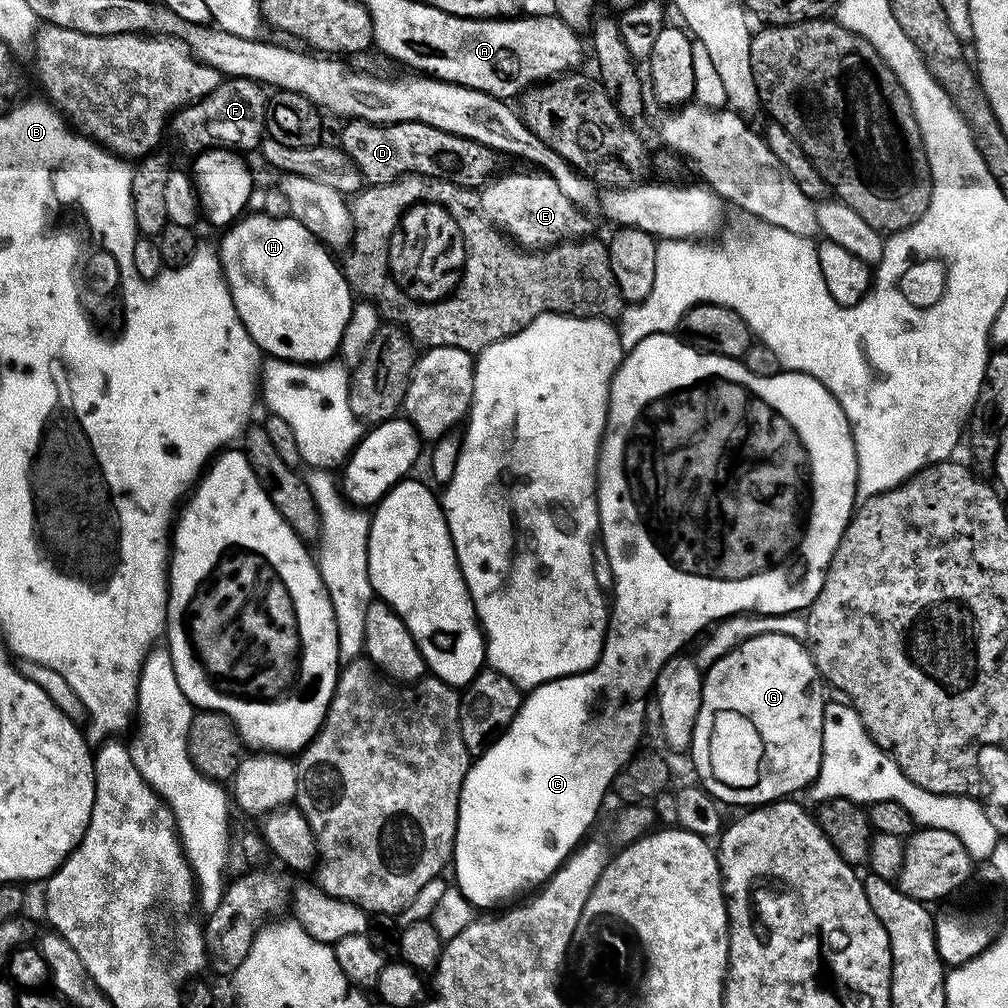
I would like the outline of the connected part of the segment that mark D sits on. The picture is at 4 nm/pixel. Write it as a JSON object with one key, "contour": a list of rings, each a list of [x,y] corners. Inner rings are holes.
{"contour":[[[349,119],[345,124],[348,125],[340,132],[339,147],[352,159],[369,185],[414,175],[452,180],[464,188],[476,190],[493,179],[497,171],[498,156],[492,149],[417,120],[401,124],[372,124],[368,120]]]}

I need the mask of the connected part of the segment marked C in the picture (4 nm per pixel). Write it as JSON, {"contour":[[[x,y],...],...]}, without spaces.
{"contour":[[[676,334],[647,336],[620,361],[612,378],[612,389],[608,391],[608,421],[604,436],[600,439],[600,456],[596,460],[596,501],[600,507],[598,532],[601,537],[604,535],[602,547],[610,558],[616,583],[616,601],[612,600],[610,604],[604,648],[592,668],[531,689],[523,697],[518,714],[508,729],[471,761],[460,791],[456,841],[450,864],[453,869],[456,867],[455,887],[460,889],[473,909],[495,909],[492,908],[495,904],[503,900],[515,901],[519,892],[543,885],[589,835],[588,827],[595,822],[604,795],[609,795],[612,780],[641,747],[645,735],[645,712],[656,676],[664,664],[683,649],[680,648],[683,644],[690,643],[696,635],[699,637],[709,626],[727,620],[729,616],[763,614],[781,618],[787,612],[803,613],[812,605],[814,598],[818,598],[818,590],[822,590],[828,564],[858,504],[856,447],[852,427],[830,390],[826,390],[826,386],[814,377],[807,376],[805,372],[787,370],[776,370],[773,376],[759,376],[740,363],[744,362],[730,356],[702,352]]]}

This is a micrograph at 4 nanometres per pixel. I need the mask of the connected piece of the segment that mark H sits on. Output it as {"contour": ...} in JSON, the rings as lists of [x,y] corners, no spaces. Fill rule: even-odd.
{"contour":[[[291,214],[280,216],[257,215],[245,215],[243,218],[237,219],[233,223],[237,224],[221,238],[220,248],[218,247],[220,266],[224,269],[224,280],[228,283],[228,289],[232,295],[234,306],[238,310],[238,318],[242,322],[242,326],[246,326],[250,338],[260,348],[261,353],[267,354],[269,357],[278,360],[292,360],[295,364],[323,364],[331,361],[339,353],[340,339],[346,330],[346,322],[354,307],[353,288],[348,284],[348,279],[344,277],[341,265],[337,261],[336,264],[332,261],[332,256],[328,253],[331,251],[317,240],[314,233],[306,230],[306,226],[302,226],[302,222],[298,222]]]}

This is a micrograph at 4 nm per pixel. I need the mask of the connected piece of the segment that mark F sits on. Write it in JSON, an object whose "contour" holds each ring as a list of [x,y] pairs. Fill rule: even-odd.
{"contour":[[[247,75],[226,78],[219,87],[198,102],[193,102],[180,109],[170,120],[170,134],[184,152],[197,154],[205,149],[225,148],[244,150],[259,149],[260,141],[265,135],[264,113],[269,97],[264,96],[265,89]]]}

